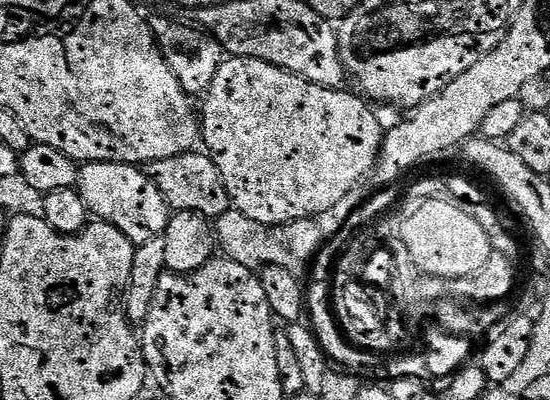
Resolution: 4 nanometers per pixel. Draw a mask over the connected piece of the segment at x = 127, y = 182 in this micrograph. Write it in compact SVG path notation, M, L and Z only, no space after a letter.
M91 161L82 164L77 174L76 188L81 194L83 203L94 218L115 226L119 231L123 231L123 235L127 235L135 243L151 240L156 233L158 236L163 227L169 224L171 207L165 202L165 196L157 190L157 186L138 166L120 165L114 161Z

